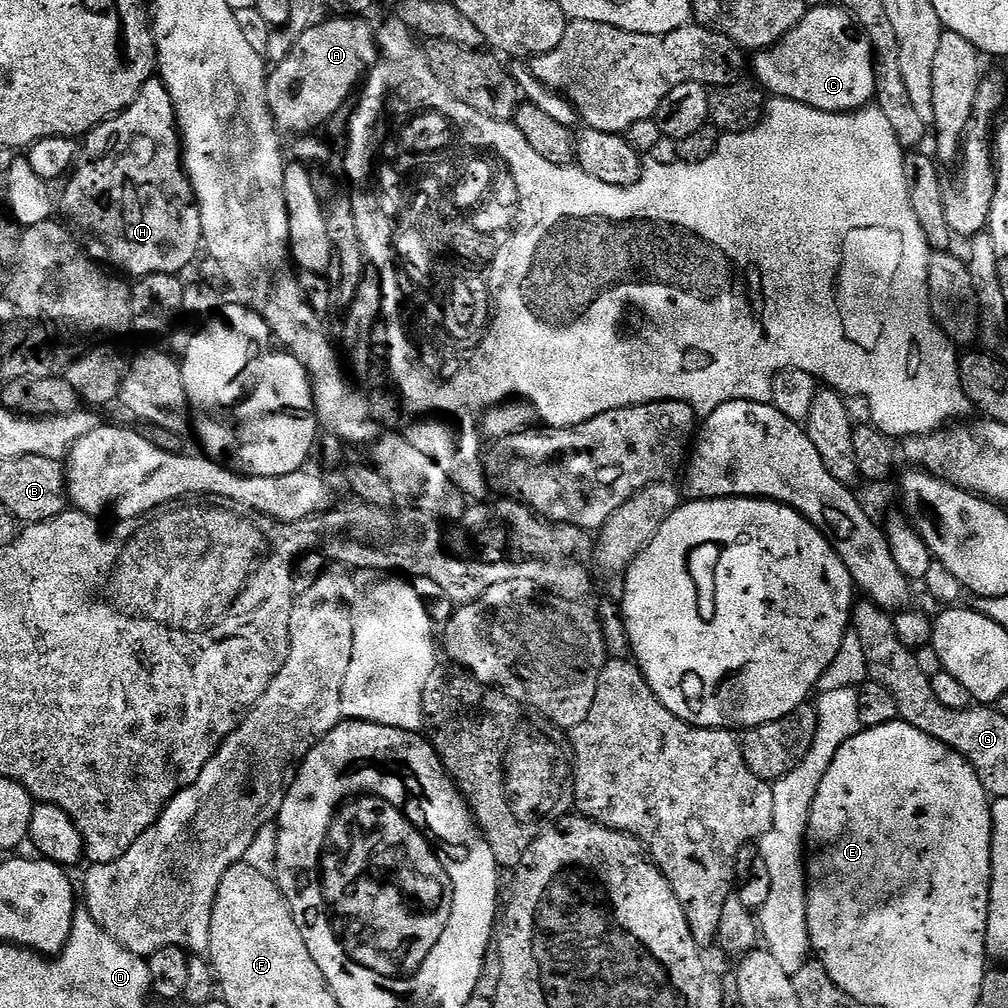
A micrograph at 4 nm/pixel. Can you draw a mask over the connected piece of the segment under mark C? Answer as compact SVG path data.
M843 6L809 7L798 26L791 28L771 48L757 51L755 56L755 83L765 93L781 100L793 100L796 104L817 108L820 112L847 114L869 107L876 95L876 58L872 54L872 44L865 36L863 28L852 17L852 13Z

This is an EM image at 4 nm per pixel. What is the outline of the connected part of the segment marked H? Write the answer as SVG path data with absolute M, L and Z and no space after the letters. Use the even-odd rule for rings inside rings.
M149 82L141 86L140 92L133 104L128 105L123 112L105 120L103 124L97 124L91 132L83 137L82 143L84 143L84 148L82 144L78 152L78 159L74 164L74 171L67 177L67 180L69 179L68 189L64 192L64 208L68 211L69 218L76 220L77 226L84 228L85 234L92 236L93 242L100 244L101 250L108 252L109 258L116 260L117 266L125 268L132 275L132 278L166 274L173 270L180 270L176 268L186 267L188 260L192 260L196 256L196 244L198 248L198 245L201 243L202 222L198 218L195 203L190 202L188 173L182 170L180 134L179 131L174 130L172 99L170 98L170 94L164 91L163 83Z

